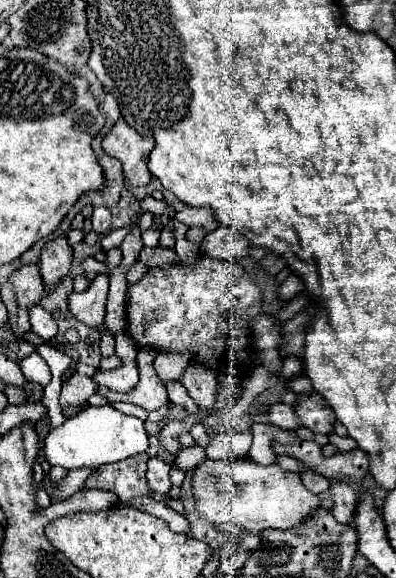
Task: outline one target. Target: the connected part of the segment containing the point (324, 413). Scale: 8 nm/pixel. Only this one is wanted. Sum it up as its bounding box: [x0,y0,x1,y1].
[295,396,335,434]

